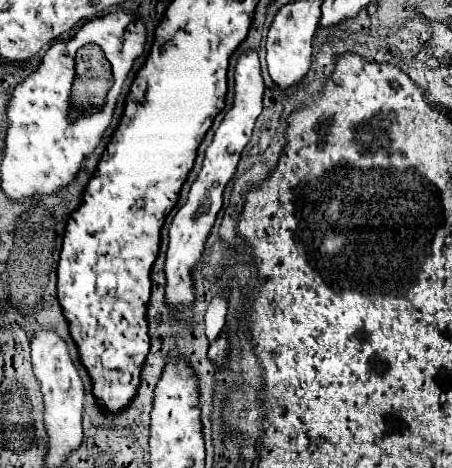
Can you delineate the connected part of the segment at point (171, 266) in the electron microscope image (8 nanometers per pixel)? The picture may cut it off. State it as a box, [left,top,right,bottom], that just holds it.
[166,50,264,304]

